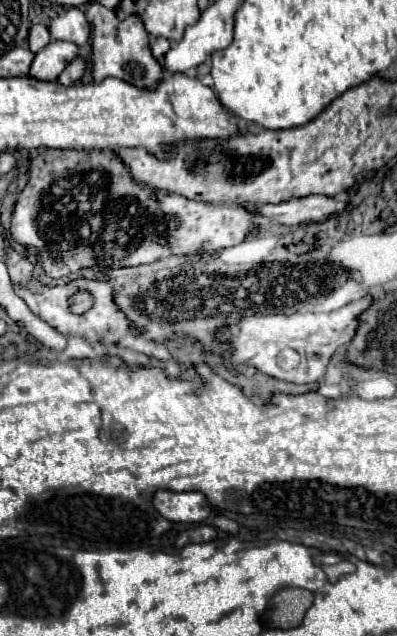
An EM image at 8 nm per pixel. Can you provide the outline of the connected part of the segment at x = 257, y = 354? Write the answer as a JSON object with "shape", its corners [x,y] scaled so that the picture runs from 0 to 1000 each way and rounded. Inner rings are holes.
{"shape":[[[914,467],[894,476],[869,480],[854,489],[839,492],[743,492],[733,498],[723,495],[637,495],[637,498],[617,498],[607,502],[607,508],[597,514],[562,514],[547,520],[547,530],[557,536],[577,536],[587,542],[587,571],[617,571],[617,574],[637,574],[652,583],[688,590],[698,596],[713,599],[733,599],[733,602],[793,602],[809,599],[809,593],[819,590],[819,580],[829,574],[829,564],[839,561],[844,549],[864,546],[869,539],[884,536],[884,530],[894,527],[899,514],[904,514],[904,495],[914,489],[924,489],[935,483],[940,470],[935,467]],[[733,555],[748,555],[748,568],[738,571]]]}

